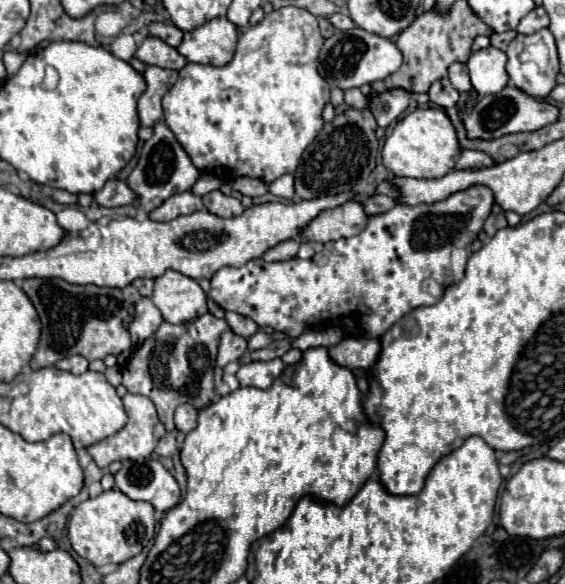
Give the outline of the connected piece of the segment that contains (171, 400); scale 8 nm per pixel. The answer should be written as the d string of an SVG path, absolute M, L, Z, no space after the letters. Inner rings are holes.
M204 314L192 322L184 324L168 324L156 330L128 360L122 368L122 384L130 394L146 396L154 402L160 422L166 432L174 430L174 410L180 404L192 404L196 410L208 406L214 392L214 366L220 334L228 328L226 320L218 320L212 314Z

